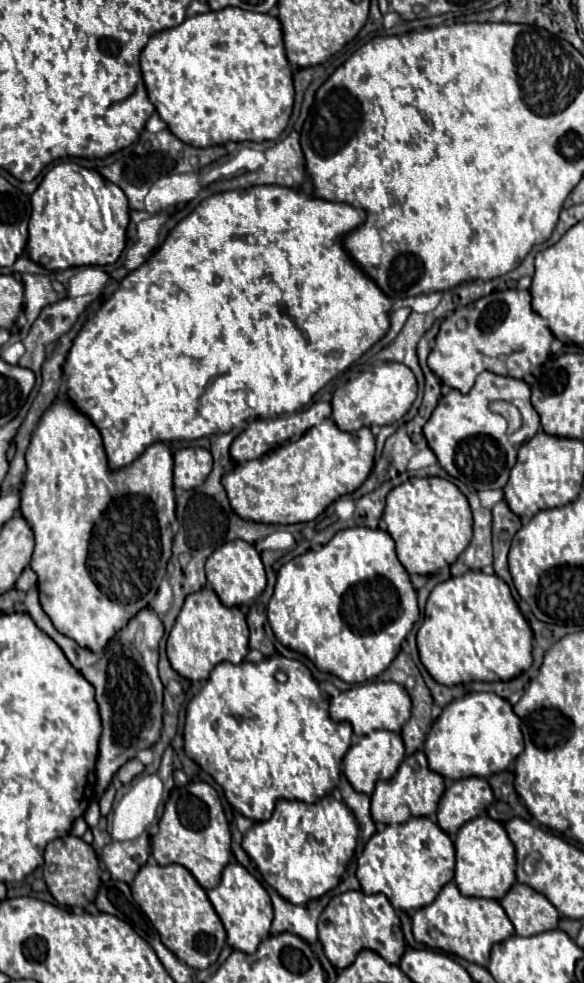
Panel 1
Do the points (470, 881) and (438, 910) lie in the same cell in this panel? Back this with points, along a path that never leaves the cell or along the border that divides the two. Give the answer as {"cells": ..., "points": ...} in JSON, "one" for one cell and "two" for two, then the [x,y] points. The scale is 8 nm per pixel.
{"cells":"two","points":[[454,881],[456,883],[456,886],[458,887],[458,890],[460,890],[460,892],[464,896],[500,901]]}

